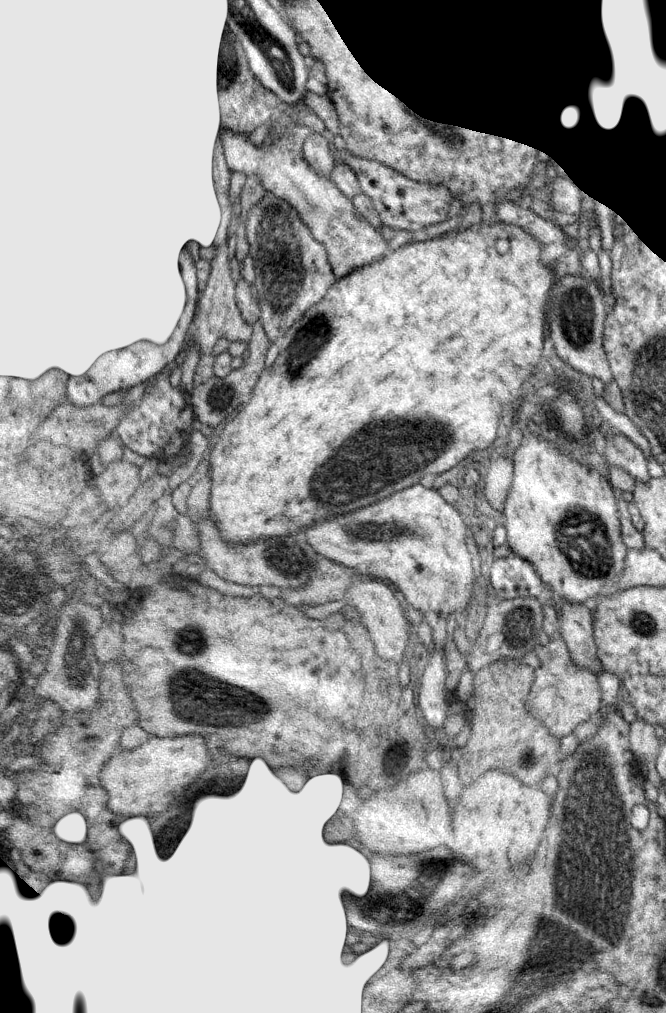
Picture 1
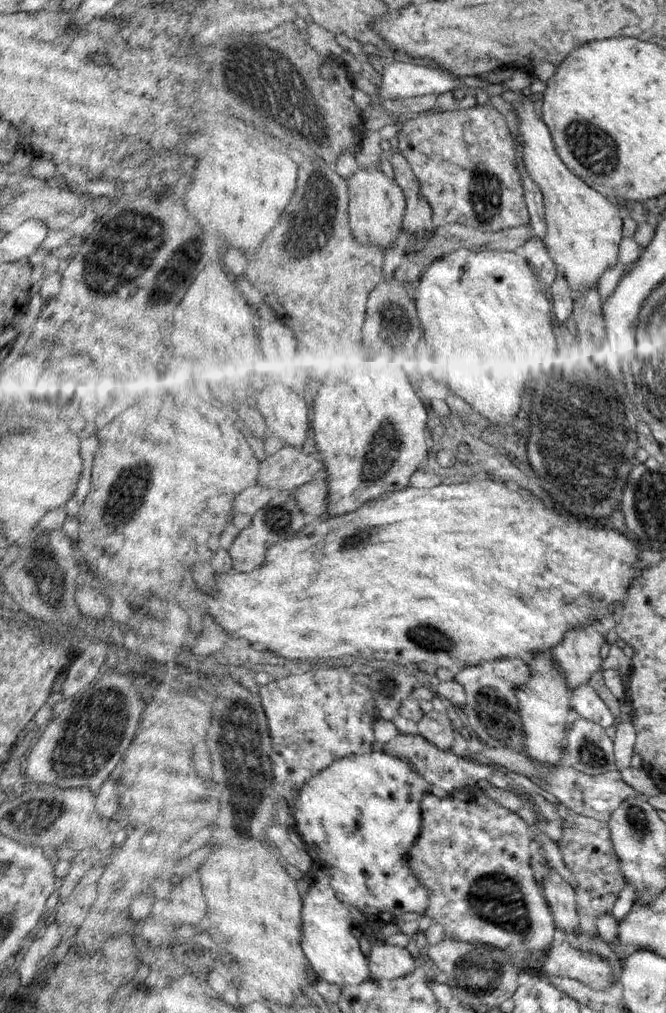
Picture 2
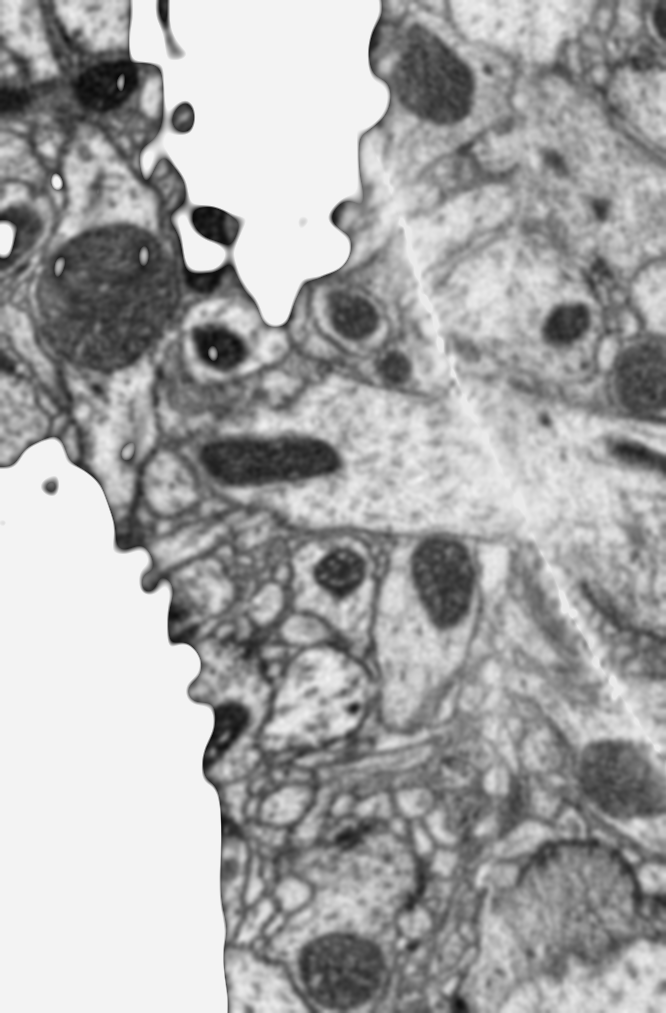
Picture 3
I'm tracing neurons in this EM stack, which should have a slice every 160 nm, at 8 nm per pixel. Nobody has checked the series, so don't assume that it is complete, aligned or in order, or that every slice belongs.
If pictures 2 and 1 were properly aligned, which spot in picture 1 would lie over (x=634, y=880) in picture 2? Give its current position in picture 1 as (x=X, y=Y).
(x=243, y=29)

